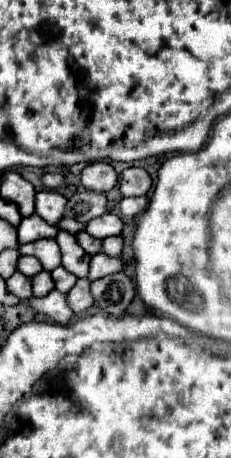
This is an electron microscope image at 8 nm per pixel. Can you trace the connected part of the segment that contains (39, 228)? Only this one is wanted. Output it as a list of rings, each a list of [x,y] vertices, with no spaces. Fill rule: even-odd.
[[[37,214],[23,218],[17,228],[17,240],[21,246],[33,240],[41,240],[41,238],[55,238],[55,234],[57,234],[57,226],[49,226],[47,222],[41,222]]]

